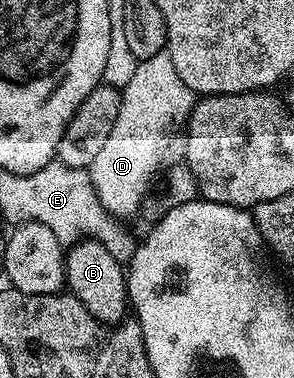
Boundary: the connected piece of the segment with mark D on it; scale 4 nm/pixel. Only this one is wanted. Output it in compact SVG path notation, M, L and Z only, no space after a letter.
M166 50L137 61L133 77L121 89L113 129L88 169L97 196L109 214L126 220L140 212L154 172L184 164L187 139L186 131L181 128L187 125L197 99L197 93L179 77L174 60Z

